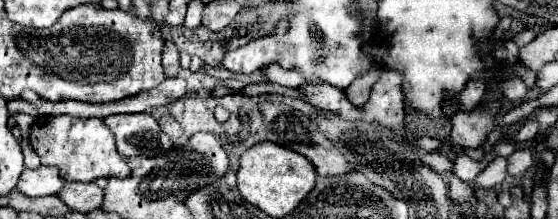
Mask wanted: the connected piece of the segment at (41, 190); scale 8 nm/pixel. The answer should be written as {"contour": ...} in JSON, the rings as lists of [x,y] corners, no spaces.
{"contour":[[[38,167],[38,169],[24,169],[18,181],[18,191],[22,191],[28,197],[46,197],[46,195],[58,195],[58,191],[64,187],[64,179],[58,173],[56,167]]]}

